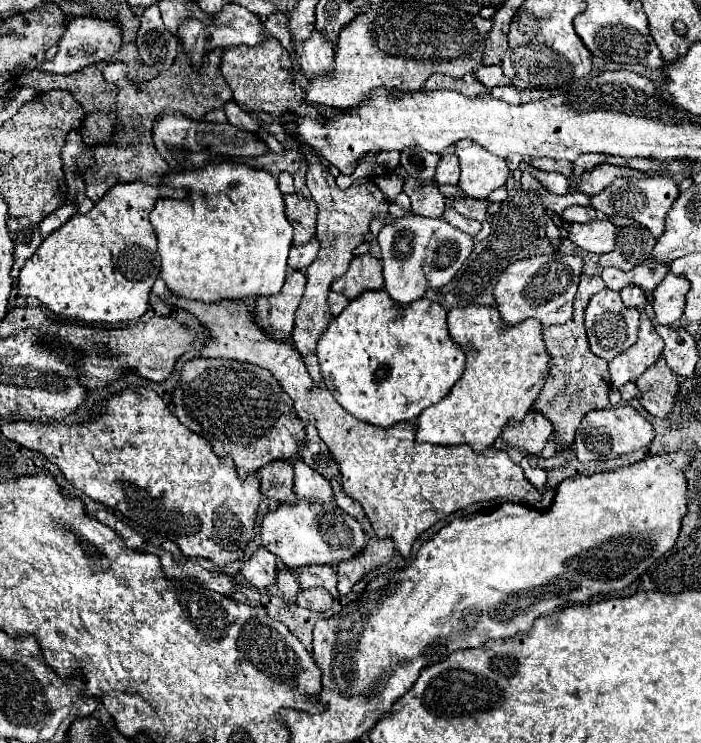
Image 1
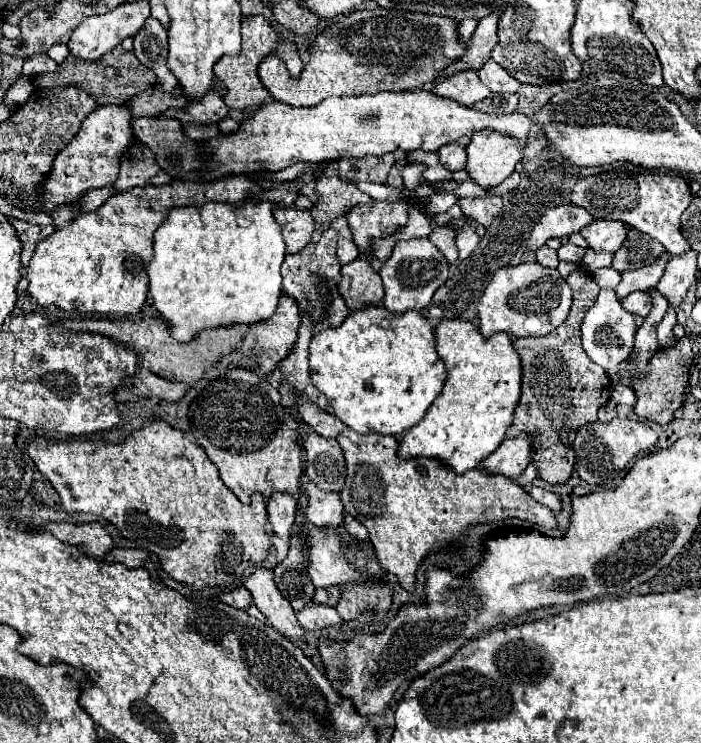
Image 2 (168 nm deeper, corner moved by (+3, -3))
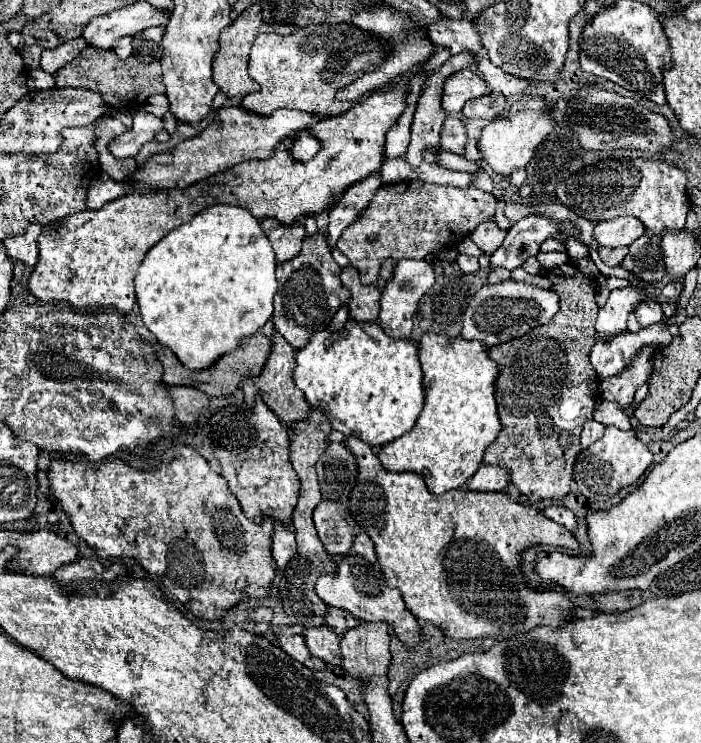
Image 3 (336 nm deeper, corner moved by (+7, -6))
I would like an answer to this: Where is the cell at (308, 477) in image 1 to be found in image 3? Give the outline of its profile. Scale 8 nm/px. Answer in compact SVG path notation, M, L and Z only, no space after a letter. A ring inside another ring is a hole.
M323 500L313 512L313 520L319 540L333 558L339 560L351 554L351 546L359 534L359 528L343 504Z

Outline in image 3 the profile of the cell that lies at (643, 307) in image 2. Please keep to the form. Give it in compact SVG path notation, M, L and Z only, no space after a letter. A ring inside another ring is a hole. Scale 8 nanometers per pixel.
M645 300L645 302L641 302L637 308L635 308L635 316L637 316L637 320L639 320L639 324L645 328L645 326L649 326L649 324L657 324L657 322L661 322L665 316L663 316L663 310L661 310L661 306L659 306L659 302L655 302L655 300Z

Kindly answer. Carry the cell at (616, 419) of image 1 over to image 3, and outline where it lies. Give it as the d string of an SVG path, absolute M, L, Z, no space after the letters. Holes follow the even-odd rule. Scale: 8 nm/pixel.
M609 426L595 444L591 444L587 450L583 450L577 456L573 476L575 476L577 488L583 492L583 496L587 496L593 502L607 502L621 488L635 484L639 480L639 476L645 474L645 470L651 464L653 464L651 450L635 438L633 430L623 432L615 426Z

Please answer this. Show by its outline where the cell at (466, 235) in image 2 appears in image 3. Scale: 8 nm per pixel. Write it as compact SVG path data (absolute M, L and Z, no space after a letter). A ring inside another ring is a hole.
M459 254L455 258L455 264L465 272L465 274L475 274L479 270L479 262L475 256L465 256L465 254Z

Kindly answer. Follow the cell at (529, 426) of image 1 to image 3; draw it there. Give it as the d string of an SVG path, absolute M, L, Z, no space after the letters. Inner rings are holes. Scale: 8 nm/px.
M481 464L481 468L467 482L467 488L475 492L505 492L507 484L509 472L505 472L505 468Z

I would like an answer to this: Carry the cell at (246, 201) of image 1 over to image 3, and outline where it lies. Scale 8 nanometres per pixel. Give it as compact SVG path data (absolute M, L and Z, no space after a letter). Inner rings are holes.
M211 206L159 240L135 276L143 324L189 370L213 366L273 314L275 252L259 222L237 206Z

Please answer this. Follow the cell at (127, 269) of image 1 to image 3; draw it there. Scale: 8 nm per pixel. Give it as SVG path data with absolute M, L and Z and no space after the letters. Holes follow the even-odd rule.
M381 2L367 4L365 8L359 6L359 12L347 24L383 40L387 44L387 56L373 72L365 73L335 94L337 100L355 102L351 110L335 118L323 118L309 128L323 142L311 160L301 162L293 158L291 142L283 140L271 158L241 162L185 190L133 192L107 202L101 210L85 210L57 224L49 224L39 236L39 262L29 278L31 294L43 302L69 302L77 308L111 306L121 312L131 312L135 306L133 278L149 248L201 210L213 204L231 204L249 210L257 220L275 218L283 226L293 226L307 216L333 208L349 186L381 172L385 162L385 134L407 108L409 76L421 72L423 64L435 52L435 44L425 34L431 20L417 20Z

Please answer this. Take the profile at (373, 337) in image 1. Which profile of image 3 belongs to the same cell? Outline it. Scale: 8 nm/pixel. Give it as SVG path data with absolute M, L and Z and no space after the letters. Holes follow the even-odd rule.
M349 320L341 332L323 330L313 334L307 346L301 348L295 356L293 382L305 394L307 404L327 416L333 430L345 436L359 438L373 448L385 446L409 432L423 410L425 392L421 380L421 366L417 360L417 344L413 340L403 342L385 336L383 328L375 322Z

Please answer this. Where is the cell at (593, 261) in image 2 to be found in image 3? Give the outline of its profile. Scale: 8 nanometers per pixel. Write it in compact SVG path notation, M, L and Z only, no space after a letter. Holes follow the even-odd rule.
M599 248L597 250L599 252L599 256L601 256L601 260L607 264L607 266L621 266L621 262L623 262L623 258L627 256L627 248Z

